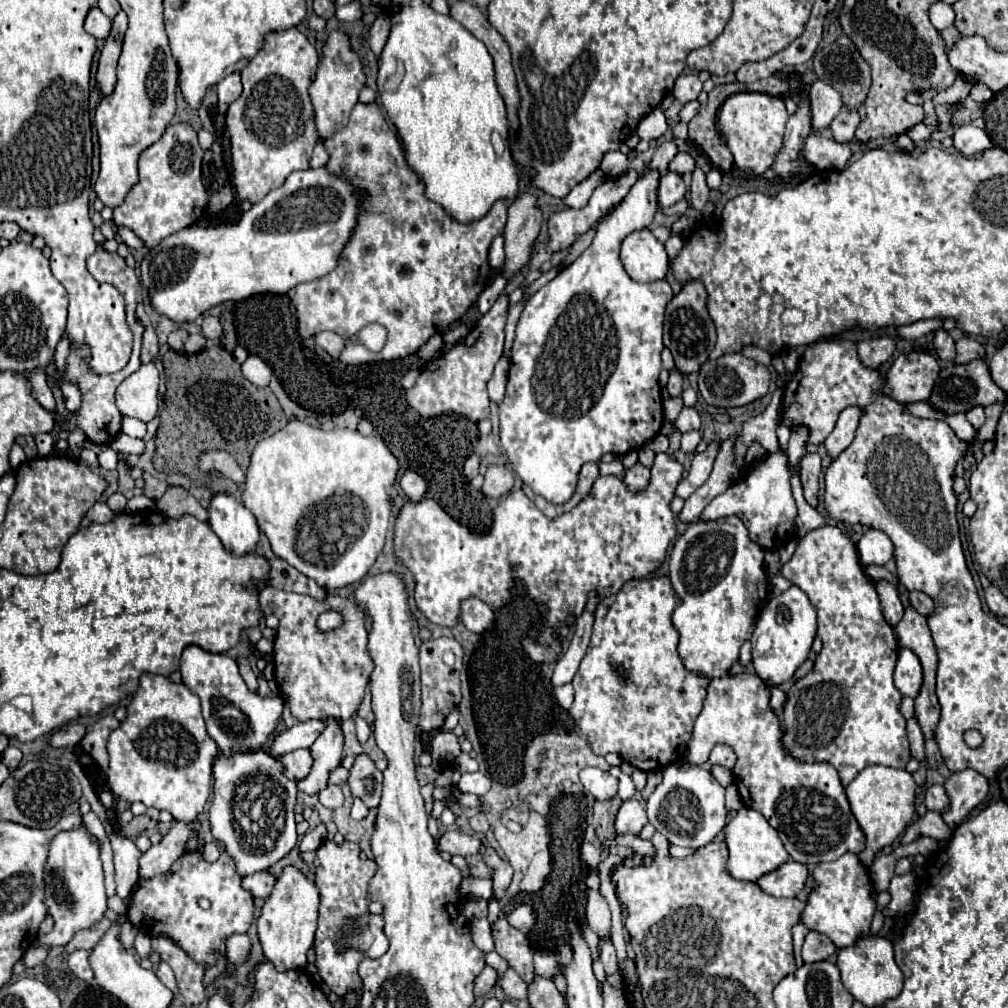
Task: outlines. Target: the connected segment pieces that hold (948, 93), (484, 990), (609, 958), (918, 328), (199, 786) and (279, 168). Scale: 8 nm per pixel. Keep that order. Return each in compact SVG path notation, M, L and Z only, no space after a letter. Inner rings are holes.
M959 74L951 88L947 88L947 90L943 90L943 92L939 92L935 96L935 104L957 104L957 102L961 102L961 100L965 100L969 96L973 86L973 82Z
M485 968L477 978L475 978L475 996L485 996L491 992L491 988L495 986L497 980L497 972L493 968Z
M605 944L601 948L601 962L605 966L605 976L617 972L617 956L615 956L615 948L611 944Z
M935 318L935 320L919 320L919 322L913 322L913 324L897 326L897 336L905 338L905 340L915 340L915 338L925 336L931 330L939 330L941 324L943 322L939 318Z
M143 674L139 690L135 692L131 704L127 706L127 718L109 736L107 751L111 760L107 785L115 796L123 798L129 804L139 800L145 806L155 806L157 810L169 810L175 820L191 822L209 800L213 786L211 762L219 752L219 748L205 730L199 696L191 694L191 690L187 690L187 686L183 684L173 684L165 676Z
M289 28L283 32L269 32L265 36L265 46L241 72L243 94L227 110L227 130L231 136L235 188L241 200L249 200L255 204L267 192L283 186L285 178L291 172L309 168L309 156L317 142L317 132L315 132L315 116L313 116L307 88L315 80L317 62L319 62L317 52L309 44L307 36L297 28Z

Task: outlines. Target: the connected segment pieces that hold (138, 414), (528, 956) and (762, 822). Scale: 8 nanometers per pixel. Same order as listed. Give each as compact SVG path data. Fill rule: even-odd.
M153 362L143 364L117 386L117 408L123 416L133 416L143 422L155 418L159 408L159 372Z
M501 912L497 922L491 924L495 952L507 960L507 964L527 982L533 982L533 948L527 936L507 922L507 914Z
M741 808L737 816L725 826L725 840L729 846L729 860L727 870L737 880L759 880L761 876L777 870L781 864L787 862L789 854L785 852L777 830L765 820L765 816L751 808Z

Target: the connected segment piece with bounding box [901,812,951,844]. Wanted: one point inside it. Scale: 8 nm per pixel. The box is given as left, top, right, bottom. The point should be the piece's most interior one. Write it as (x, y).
(932, 825)

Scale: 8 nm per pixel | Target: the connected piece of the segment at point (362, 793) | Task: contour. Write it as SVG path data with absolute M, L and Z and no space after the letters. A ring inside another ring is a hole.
M365 752L357 754L349 770L349 786L353 796L361 798L367 808L375 808L381 800L381 784L383 774L381 770L377 770L375 762Z

